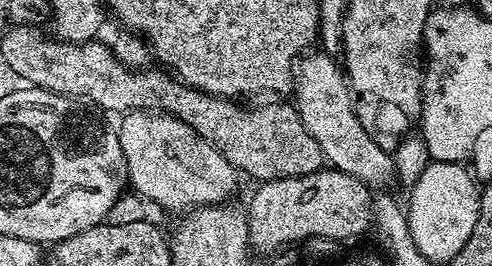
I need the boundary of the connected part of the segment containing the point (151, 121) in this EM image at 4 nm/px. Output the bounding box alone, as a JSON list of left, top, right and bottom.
[117,109,236,211]

